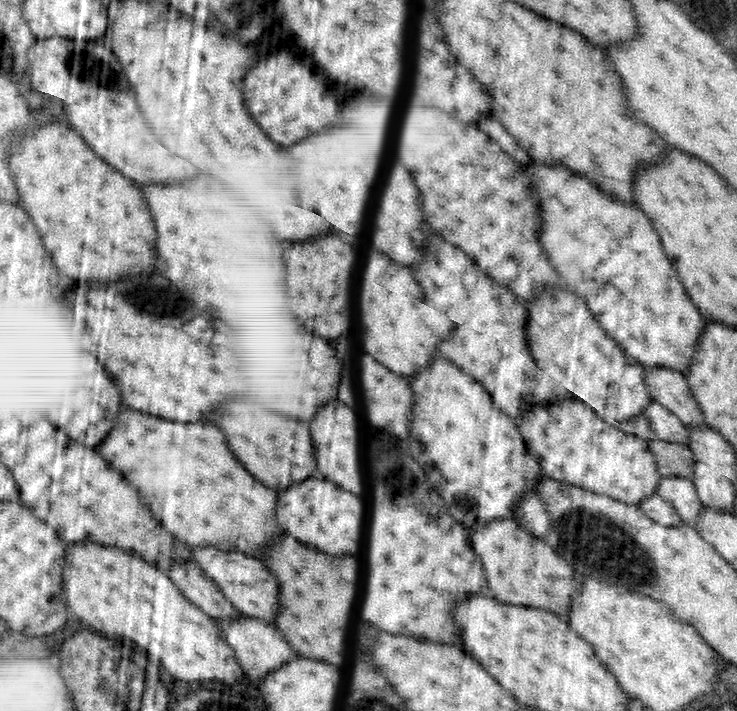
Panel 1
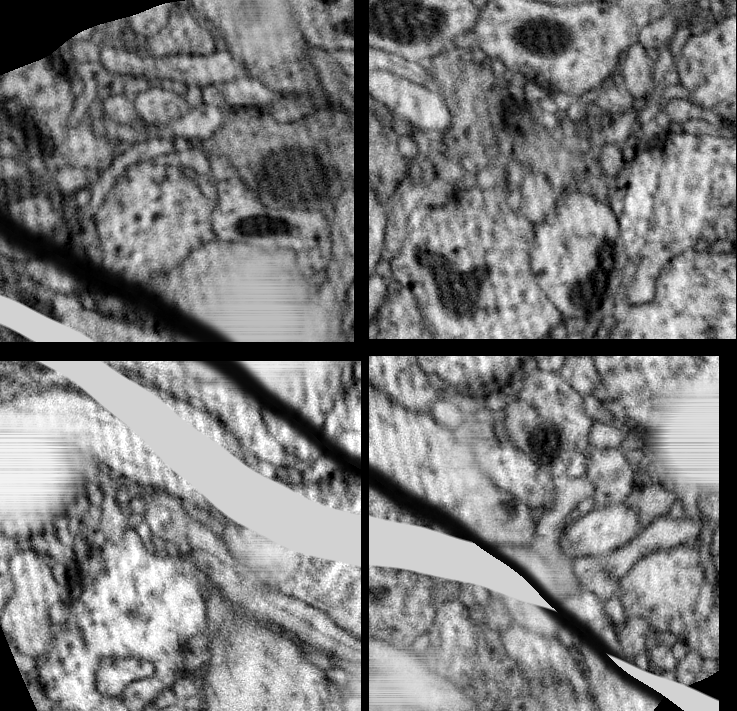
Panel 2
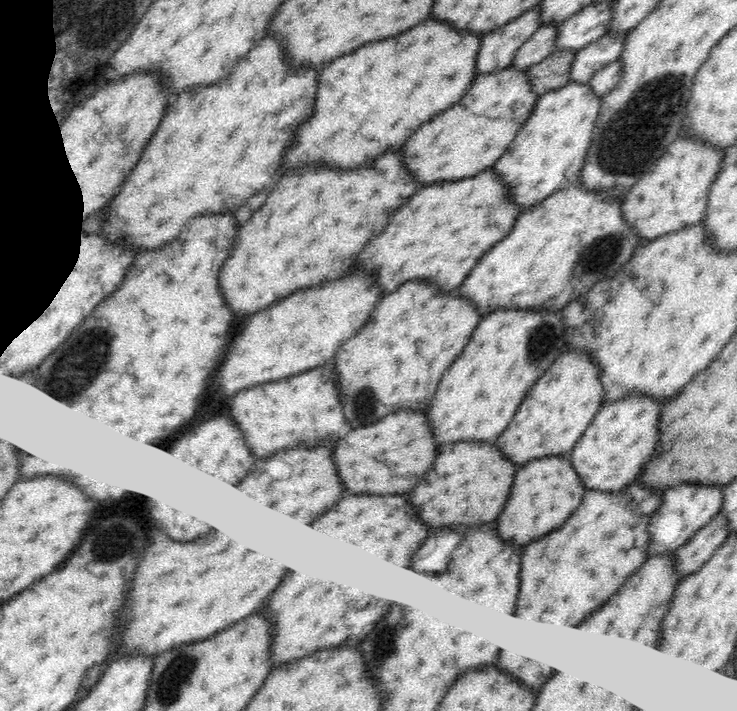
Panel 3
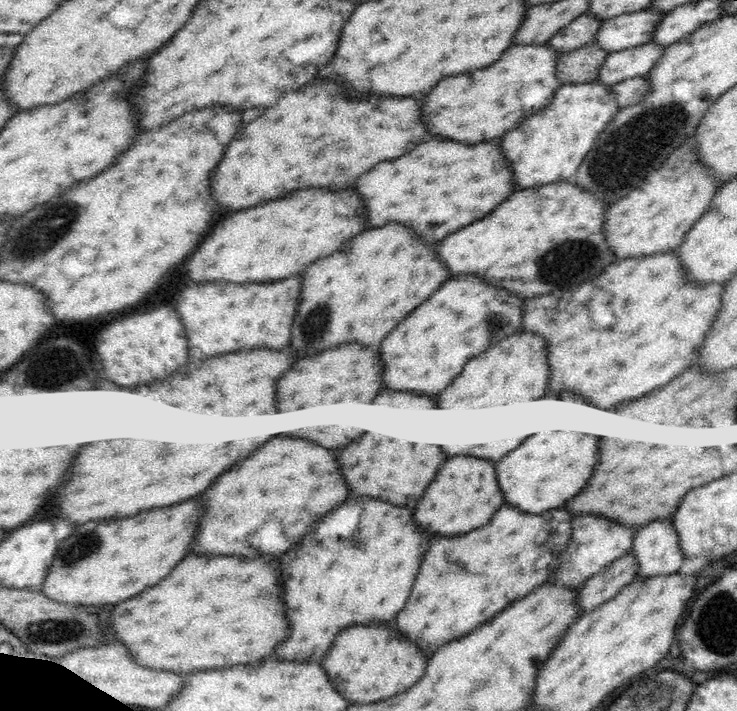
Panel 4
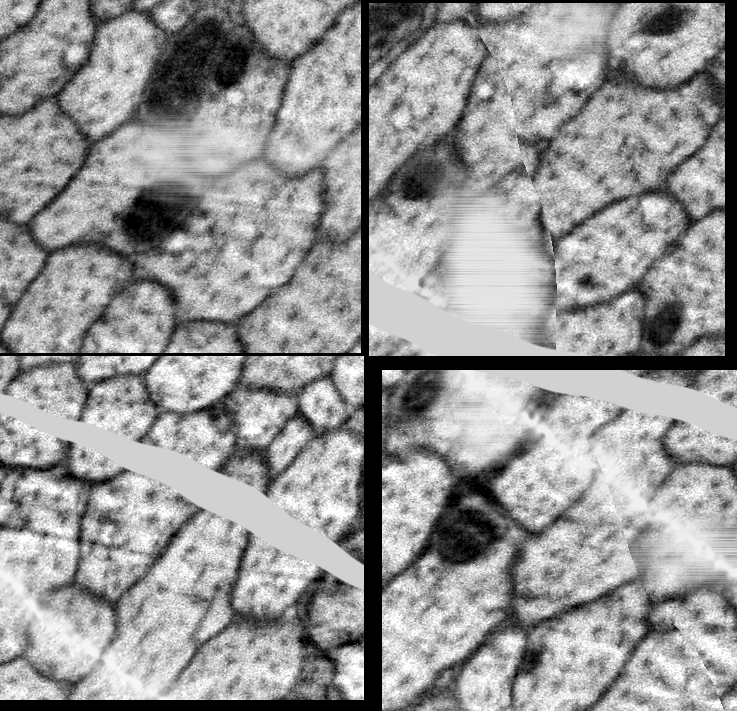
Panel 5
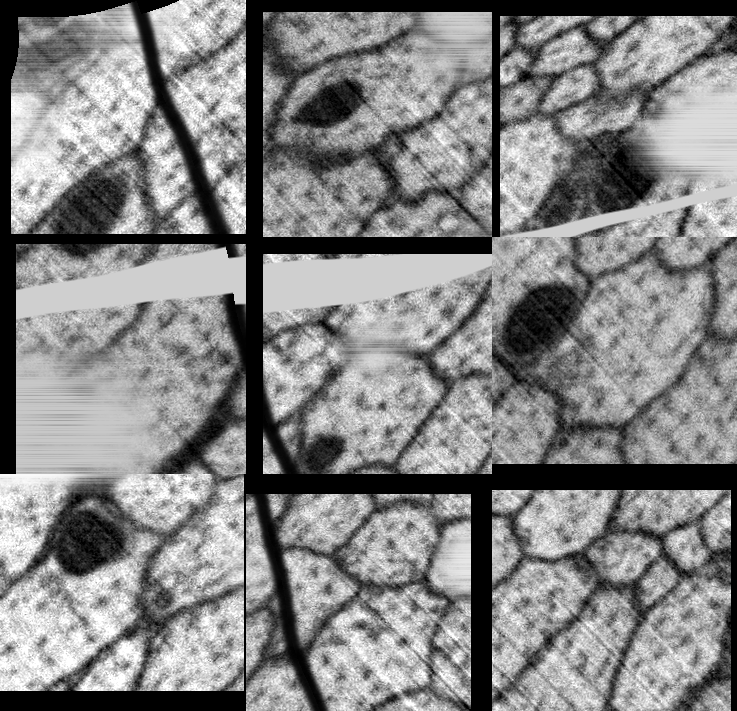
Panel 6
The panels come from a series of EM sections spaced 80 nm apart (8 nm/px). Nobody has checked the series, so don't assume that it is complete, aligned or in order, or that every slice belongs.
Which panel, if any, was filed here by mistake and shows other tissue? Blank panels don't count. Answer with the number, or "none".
2

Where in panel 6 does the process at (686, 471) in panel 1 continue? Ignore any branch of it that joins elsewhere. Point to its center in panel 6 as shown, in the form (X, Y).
(517, 103)

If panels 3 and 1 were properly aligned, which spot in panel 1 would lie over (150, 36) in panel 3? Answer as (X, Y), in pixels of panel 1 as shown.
(691, 48)

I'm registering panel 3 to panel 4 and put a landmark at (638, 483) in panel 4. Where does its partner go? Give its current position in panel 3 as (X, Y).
(719, 432)

